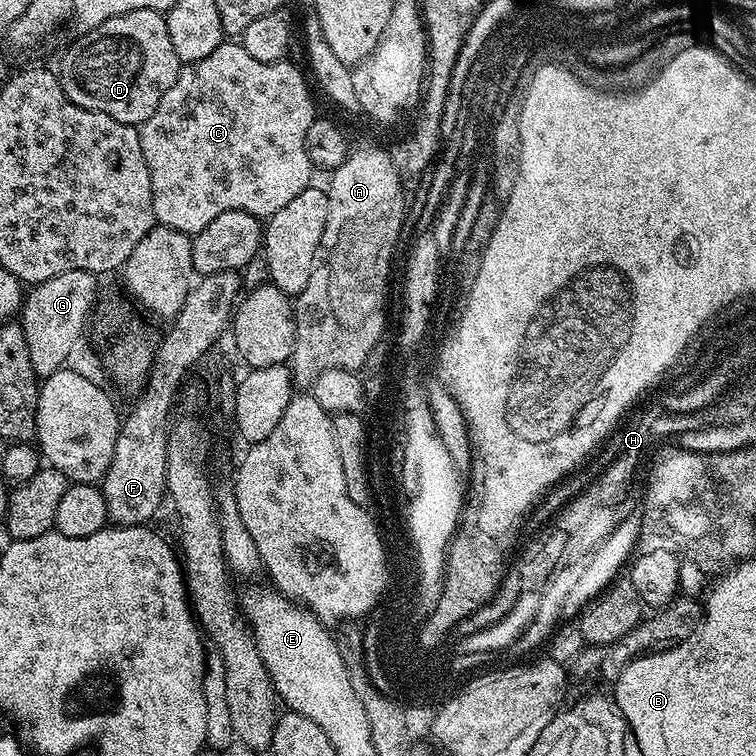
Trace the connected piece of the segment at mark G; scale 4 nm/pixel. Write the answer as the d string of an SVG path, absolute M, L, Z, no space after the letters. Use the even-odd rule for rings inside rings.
M74 270L58 274L54 278L46 278L46 282L33 284L27 289L18 322L26 334L26 342L30 346L30 362L37 377L54 374L71 361L68 359L71 358L72 351L84 332L88 316L90 320L97 303L96 280L97 273Z

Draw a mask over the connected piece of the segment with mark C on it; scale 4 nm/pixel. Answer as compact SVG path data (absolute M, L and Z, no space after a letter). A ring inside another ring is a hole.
M225 42L212 54L206 54L206 58L181 67L174 86L170 86L170 90L162 94L162 102L158 102L154 114L150 114L150 118L146 118L146 122L138 128L142 142L142 158L146 158L146 170L150 170L150 190L154 198L157 225L195 234L206 230L206 226L210 226L210 222L214 222L218 214L230 210L246 212L253 218L267 218L282 210L286 202L291 202L295 196L302 194L302 190L310 187L313 183L314 169L310 162L310 154L306 154L306 130L310 130L310 126L318 118L318 112L312 105L312 92L308 89L303 74L288 63L287 59L278 62L258 62L258 58L250 58L250 54L246 54L243 43Z

